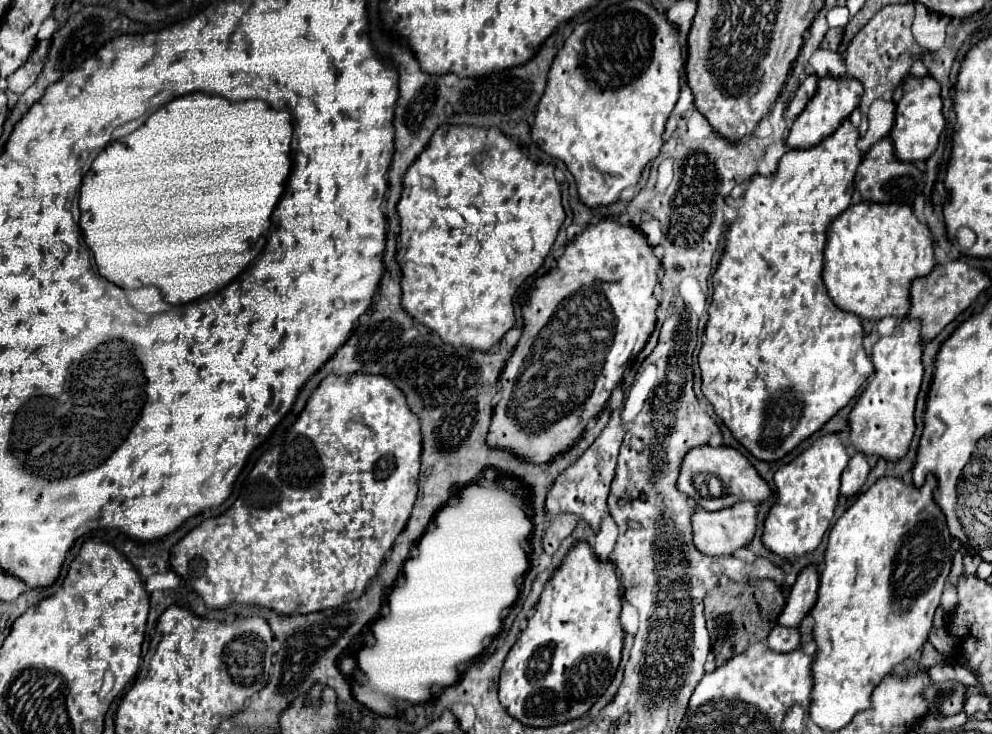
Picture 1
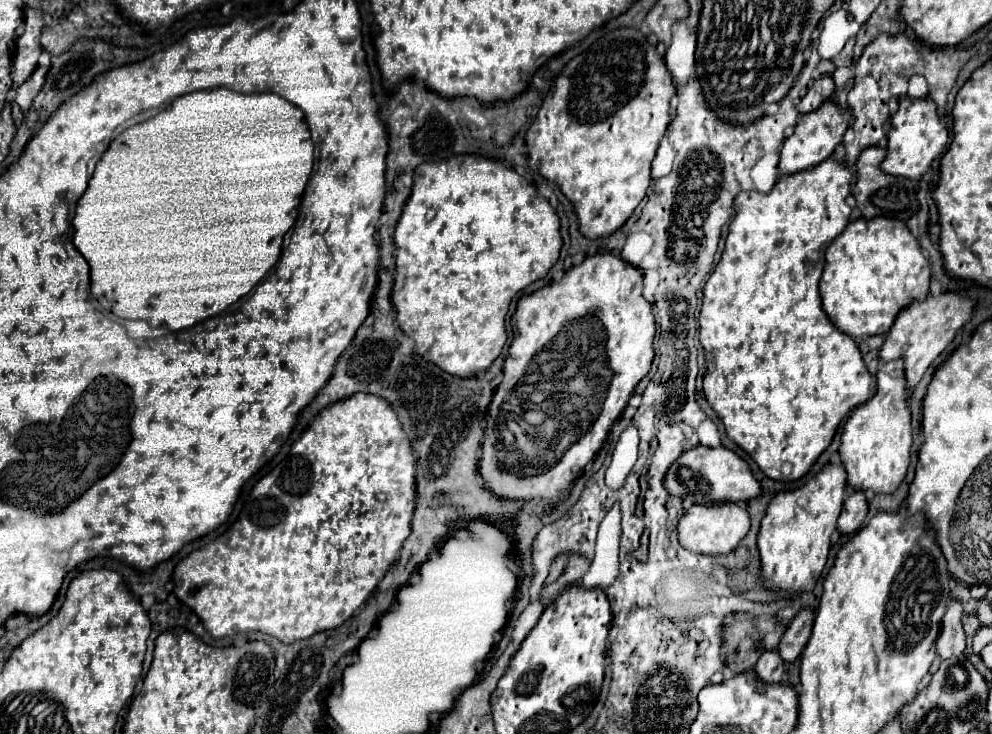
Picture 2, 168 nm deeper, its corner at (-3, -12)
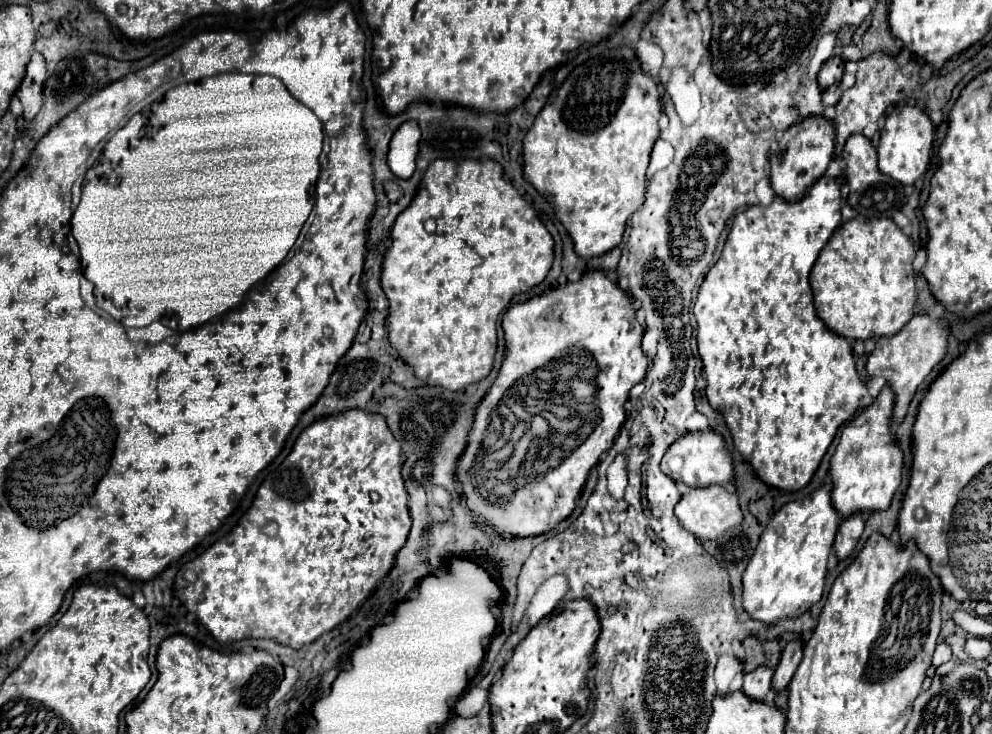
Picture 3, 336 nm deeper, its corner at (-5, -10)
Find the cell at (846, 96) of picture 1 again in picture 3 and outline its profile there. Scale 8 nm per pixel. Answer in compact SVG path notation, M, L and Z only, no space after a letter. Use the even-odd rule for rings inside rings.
M823 116L805 118L783 132L769 154L769 182L775 196L795 202L805 196L805 192L825 174L835 148L835 128Z

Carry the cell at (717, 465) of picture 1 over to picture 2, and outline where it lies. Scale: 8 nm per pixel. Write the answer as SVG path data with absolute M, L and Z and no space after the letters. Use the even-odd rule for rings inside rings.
M697 446L689 452L683 452L681 458L669 468L665 476L665 488L671 496L677 498L693 498L693 504L723 504L723 502L749 502L761 494L761 484L751 474L745 460L741 460L733 450L729 448L707 448Z

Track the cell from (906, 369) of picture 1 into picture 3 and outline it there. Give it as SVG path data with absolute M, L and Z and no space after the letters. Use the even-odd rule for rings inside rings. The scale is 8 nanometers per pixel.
M883 386L877 400L857 414L841 432L841 440L831 458L829 476L831 476L831 500L841 518L849 518L859 512L877 512L887 510L895 490L901 484L903 454L895 444L891 430L891 406L895 396L887 386Z

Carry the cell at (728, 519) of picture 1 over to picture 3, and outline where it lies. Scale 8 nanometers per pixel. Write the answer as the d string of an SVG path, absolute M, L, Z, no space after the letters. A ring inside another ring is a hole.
M717 484L705 486L705 488L689 488L689 492L683 494L679 504L675 506L675 514L681 520L683 528L695 534L699 540L719 538L719 534L727 532L731 526L737 526L743 518L737 502L737 494L733 492L733 488L717 486Z

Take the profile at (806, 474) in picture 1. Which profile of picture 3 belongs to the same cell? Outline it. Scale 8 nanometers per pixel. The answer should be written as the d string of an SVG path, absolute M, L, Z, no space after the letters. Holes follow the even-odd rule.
M821 486L811 496L789 502L775 514L743 572L743 608L749 618L775 626L779 620L805 614L821 600L827 558L839 522L839 514L831 506L831 486Z

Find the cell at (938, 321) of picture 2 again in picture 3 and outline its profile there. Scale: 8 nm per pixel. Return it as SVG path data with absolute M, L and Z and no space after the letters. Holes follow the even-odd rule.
M917 314L895 336L877 338L877 348L869 354L865 370L867 370L869 378L883 376L887 386L893 390L893 394L895 394L893 416L891 416L893 424L903 422L903 418L907 414L907 406L909 406L917 386L935 368L935 364L945 356L947 336L949 336L949 330L947 330L945 322L933 320L927 314Z

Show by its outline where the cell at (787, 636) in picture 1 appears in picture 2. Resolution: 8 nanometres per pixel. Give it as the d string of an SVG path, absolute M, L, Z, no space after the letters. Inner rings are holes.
M769 650L761 656L761 660L757 662L755 666L755 672L757 676L763 680L763 682L781 682L785 672L787 672L787 664L785 660L779 656L777 650Z

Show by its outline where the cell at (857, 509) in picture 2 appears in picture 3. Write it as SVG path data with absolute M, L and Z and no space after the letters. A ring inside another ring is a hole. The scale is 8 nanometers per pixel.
M845 518L841 522L841 526L837 530L835 544L833 544L837 560L847 560L853 554L859 538L863 534L863 526L865 526L863 518Z

